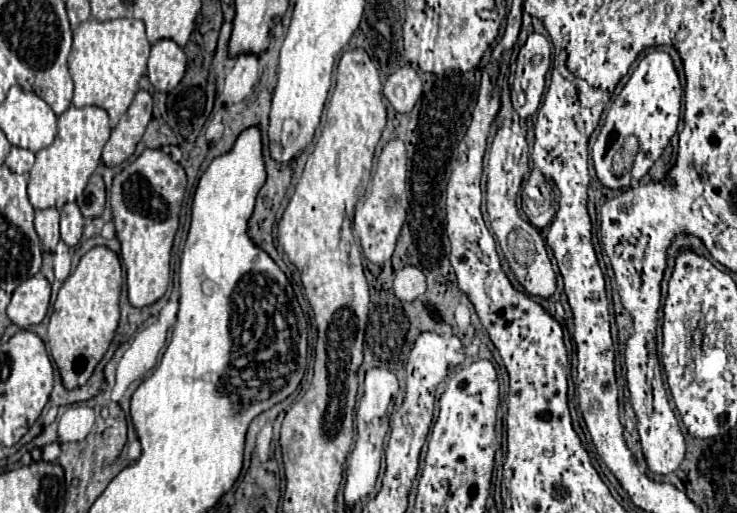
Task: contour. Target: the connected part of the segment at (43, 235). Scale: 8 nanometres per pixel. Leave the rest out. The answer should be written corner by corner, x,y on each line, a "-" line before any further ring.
44,208
44,210
36,210
36,232
42,240
44,250
52,252
60,240
60,232
58,232
58,220
60,220
60,212
56,208

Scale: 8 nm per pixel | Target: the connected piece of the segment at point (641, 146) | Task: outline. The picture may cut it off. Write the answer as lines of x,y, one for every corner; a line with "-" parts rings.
654,50
644,56
638,68
632,72
628,84
622,88
620,96
616,96
614,104
610,106
606,122
600,128
598,140
592,148
594,170
602,186
610,190
630,188
632,182
638,182
648,174
650,166
662,156
664,148
670,144
670,138
676,134
680,100
682,86
672,58
662,50

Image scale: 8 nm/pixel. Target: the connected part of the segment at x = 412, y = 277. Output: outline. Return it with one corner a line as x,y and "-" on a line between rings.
406,266
396,274
394,294
400,302
412,302
412,300
424,296
424,292
426,292
426,278
418,268

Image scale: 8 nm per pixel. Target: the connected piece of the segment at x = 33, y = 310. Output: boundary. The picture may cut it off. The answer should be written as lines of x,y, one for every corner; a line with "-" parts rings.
38,272
36,276
22,282
14,290
8,306
8,316
16,326
30,328
44,320
48,312
48,304
50,304
50,284

